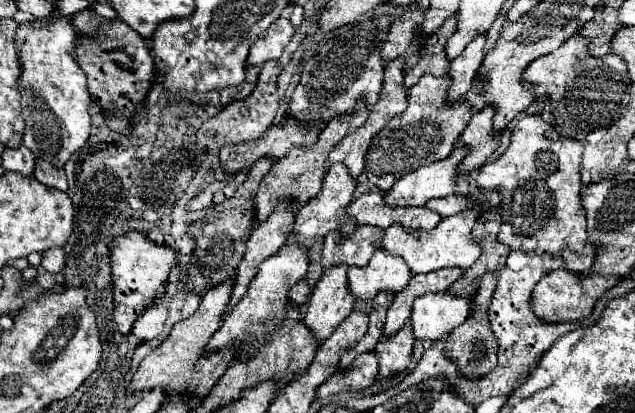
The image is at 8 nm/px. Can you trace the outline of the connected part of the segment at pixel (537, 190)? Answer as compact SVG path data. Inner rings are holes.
M525 115L519 119L511 133L511 143L503 151L503 155L479 169L479 175L475 179L479 189L485 191L497 191L501 195L501 203L517 203L517 207L511 211L511 215L503 215L501 231L497 239L507 245L511 251L523 251L523 253L549 253L551 257L559 257L563 261L563 267L571 273L585 273L593 265L595 249L587 241L585 231L585 209L581 205L581 179L579 179L579 165L581 165L581 153L583 145L573 139L563 141L547 141L545 133L549 129L549 123L543 121L541 115Z

